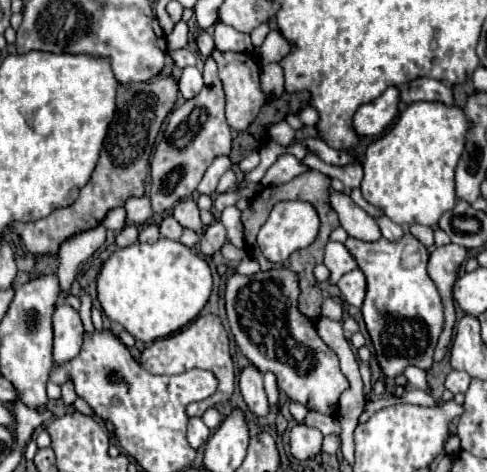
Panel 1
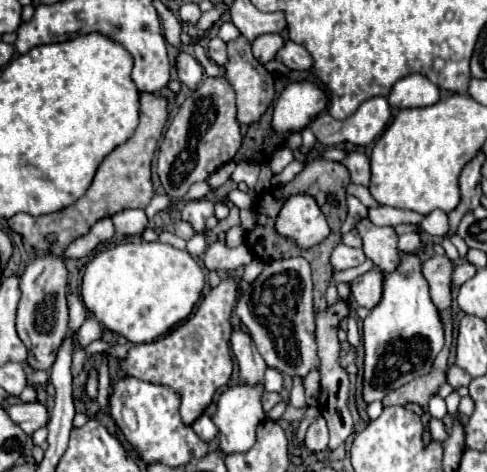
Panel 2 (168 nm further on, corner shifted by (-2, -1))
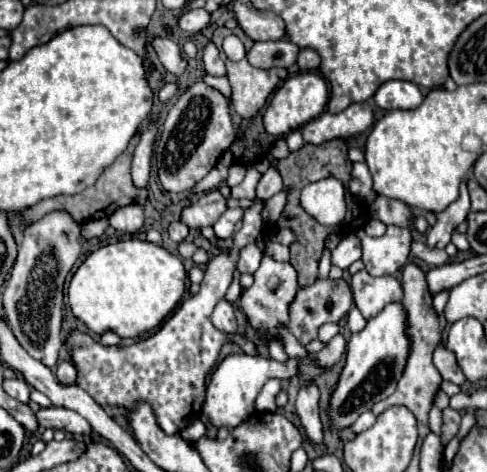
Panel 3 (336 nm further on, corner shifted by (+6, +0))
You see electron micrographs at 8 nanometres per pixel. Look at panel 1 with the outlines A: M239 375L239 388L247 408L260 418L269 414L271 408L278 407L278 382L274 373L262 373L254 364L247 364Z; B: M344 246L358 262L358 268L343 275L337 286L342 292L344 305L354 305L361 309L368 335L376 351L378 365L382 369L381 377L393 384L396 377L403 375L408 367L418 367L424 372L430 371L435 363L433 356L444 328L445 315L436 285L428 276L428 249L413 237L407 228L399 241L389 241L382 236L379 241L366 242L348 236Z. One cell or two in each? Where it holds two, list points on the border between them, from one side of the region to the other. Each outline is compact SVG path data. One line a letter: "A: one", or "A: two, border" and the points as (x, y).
A: two, border (263, 374), (263, 387), (267, 401), (272, 407)
B: two, border (358, 267), (363, 273), (366, 282), (365, 296), (360, 308)

